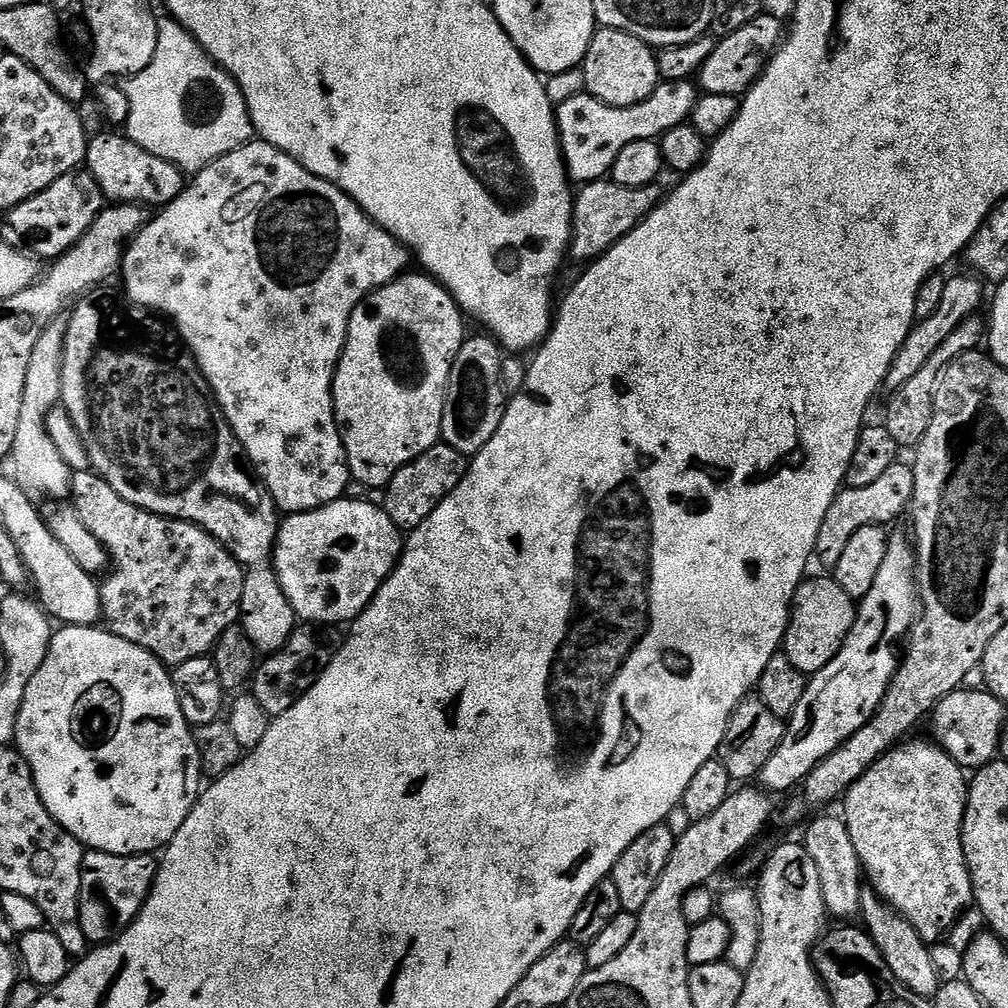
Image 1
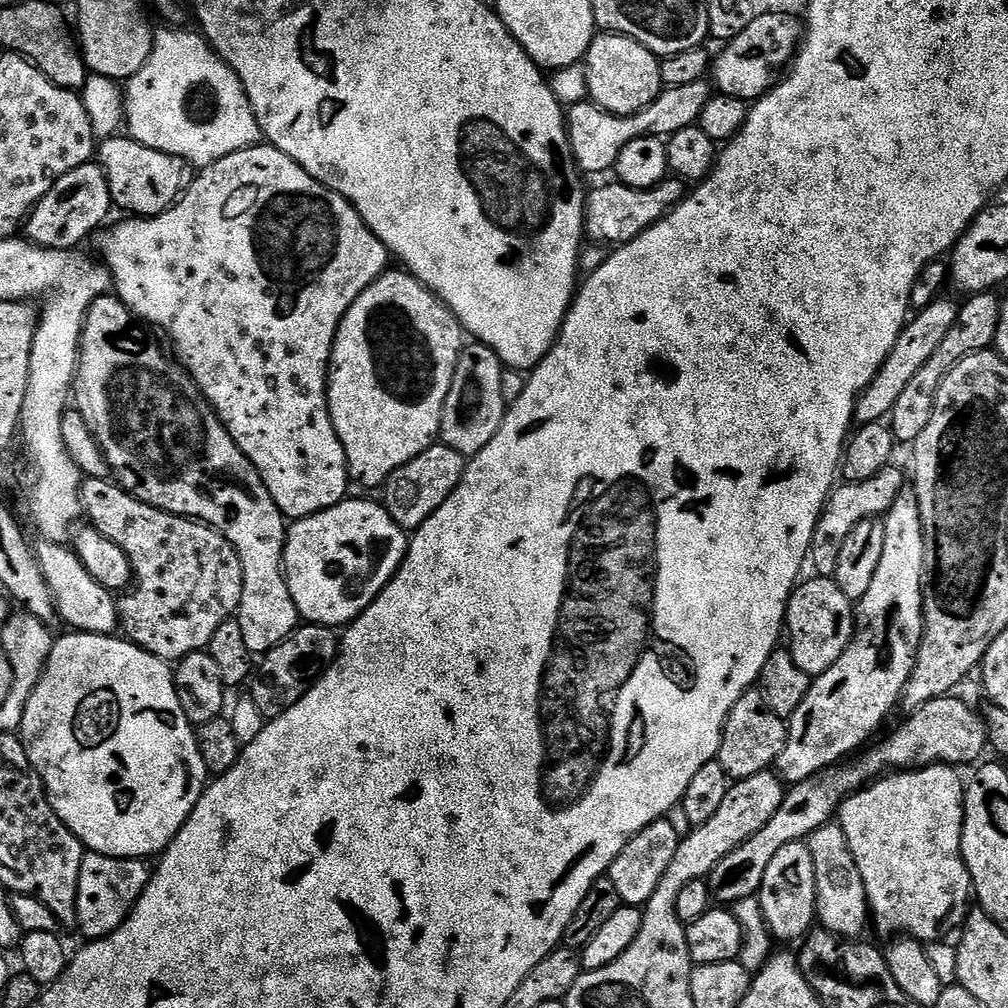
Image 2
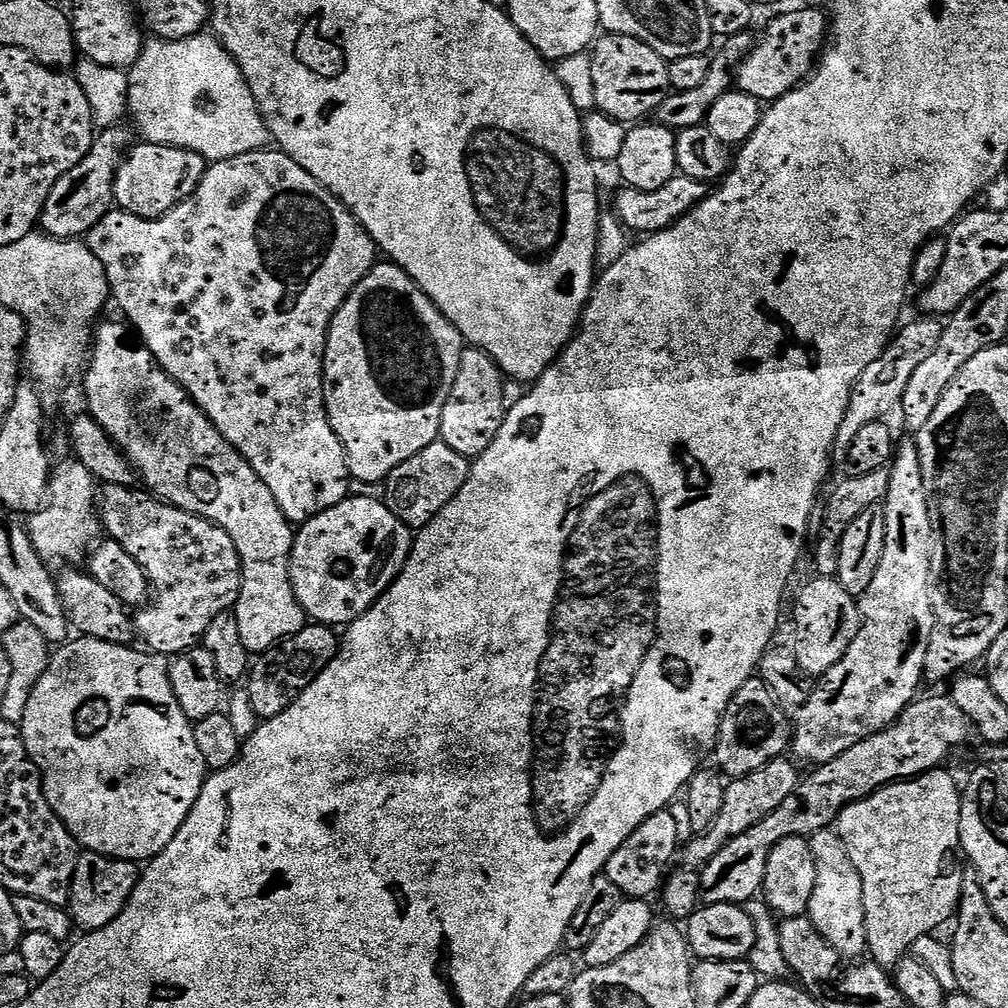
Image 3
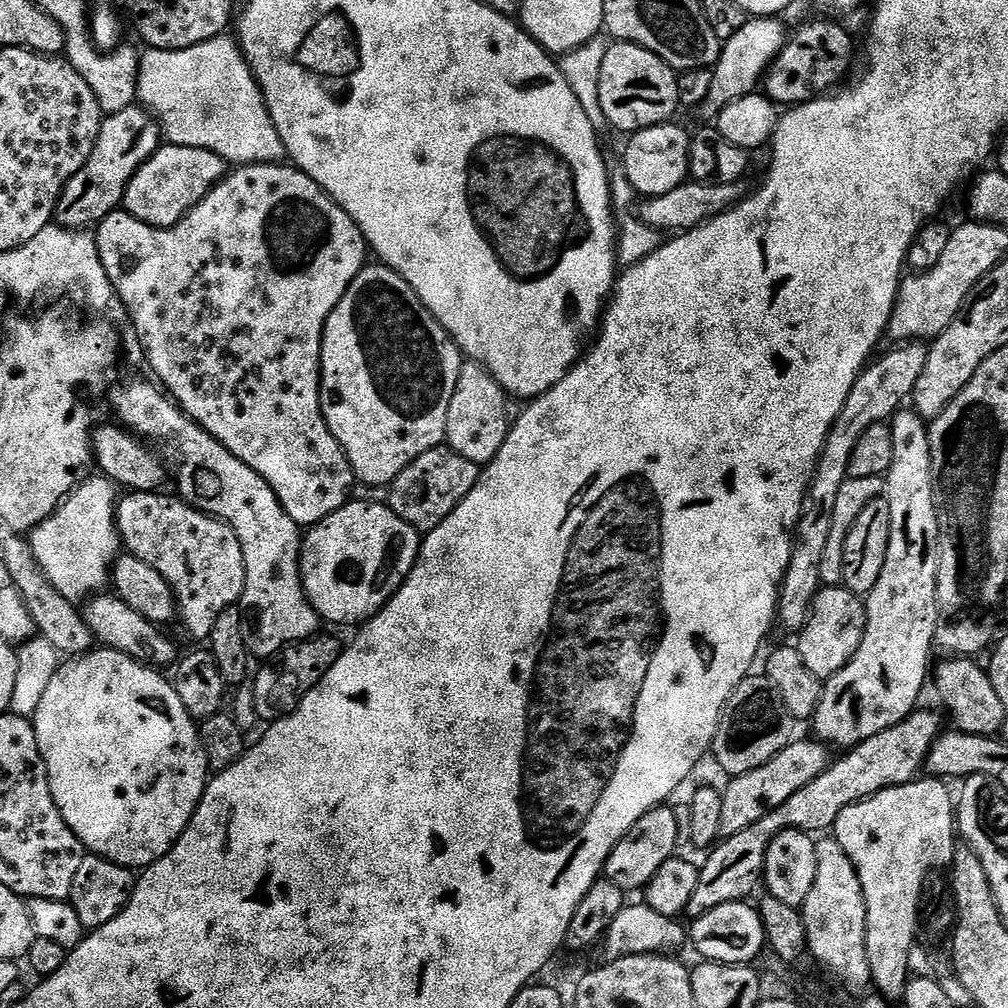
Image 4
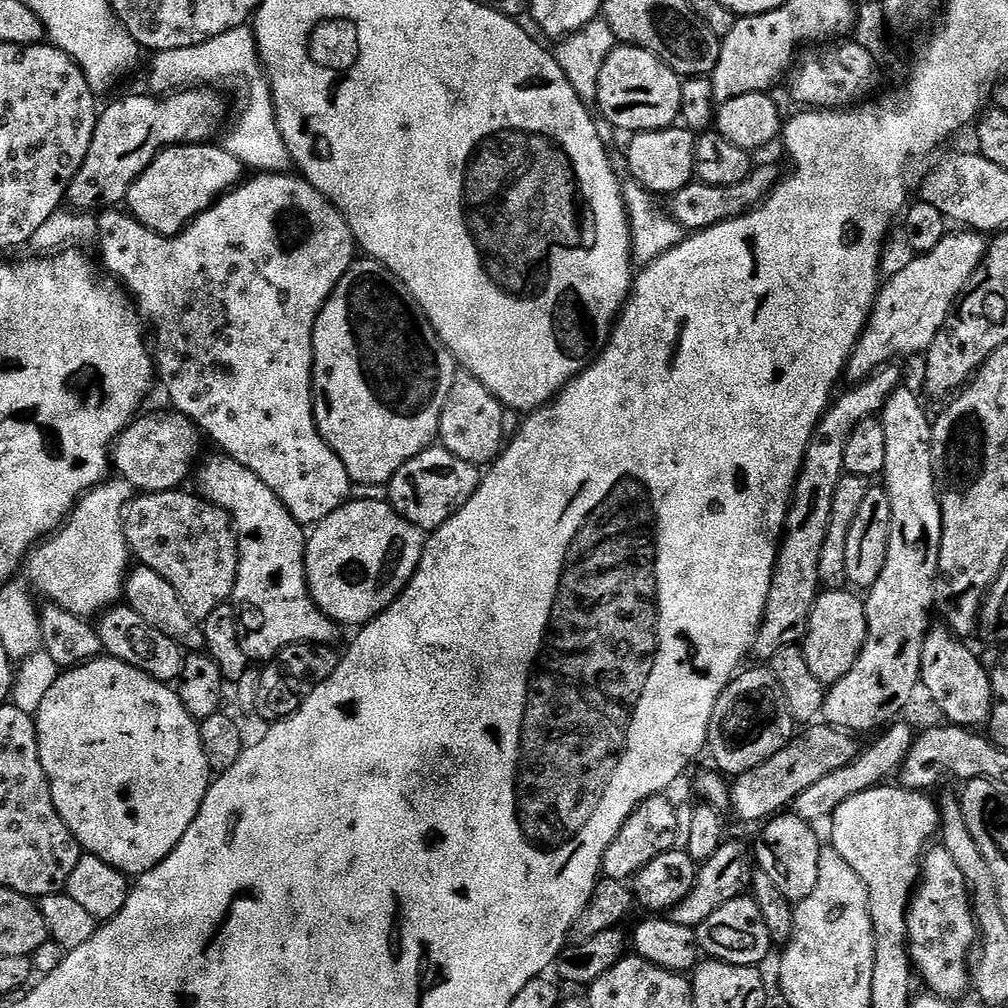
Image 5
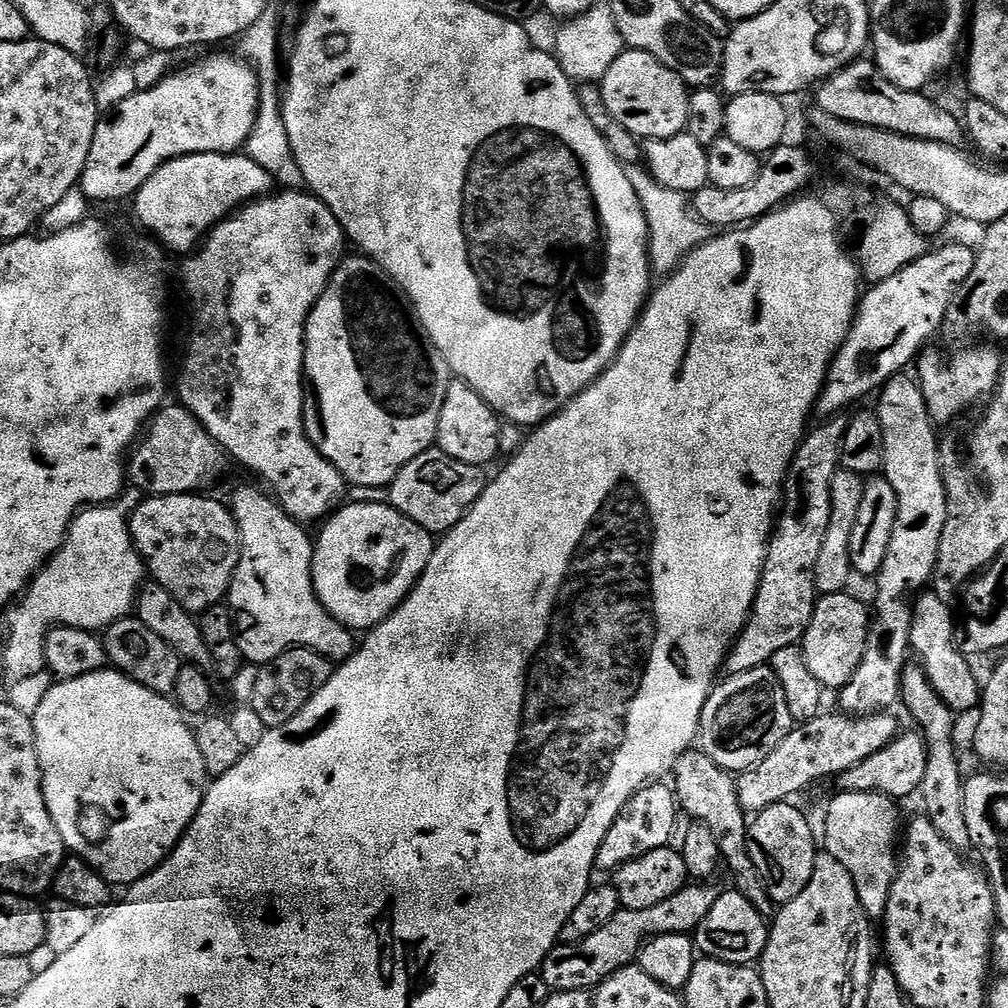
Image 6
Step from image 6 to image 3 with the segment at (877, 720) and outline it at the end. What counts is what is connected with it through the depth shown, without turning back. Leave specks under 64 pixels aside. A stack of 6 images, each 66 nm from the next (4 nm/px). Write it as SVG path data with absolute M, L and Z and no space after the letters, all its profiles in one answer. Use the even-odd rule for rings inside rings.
M781 758L766 762L766 766L762 766L762 770L754 770L754 774L735 777L725 787L722 810L718 813L718 818L714 818L714 826L683 845L682 860L684 856L685 862L688 863L685 865L692 870L703 869L704 865L710 862L710 858L714 858L714 854L718 854L722 846L726 846L726 842L746 834L754 826L758 826L762 818L774 814L774 810L778 810L784 799L790 798L790 794L794 794L794 790L800 785L802 772L795 766L797 767L791 759Z

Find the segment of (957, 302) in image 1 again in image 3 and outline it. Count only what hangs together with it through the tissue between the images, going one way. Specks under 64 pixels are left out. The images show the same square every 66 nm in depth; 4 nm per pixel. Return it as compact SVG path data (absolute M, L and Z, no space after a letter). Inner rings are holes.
M936 318L920 319L924 320L912 320L908 325L905 323L889 340L883 354L874 358L874 362L870 362L870 366L866 366L866 370L862 370L862 378L858 378L858 382L854 382L850 394L850 406L846 406L842 426L838 426L838 438L832 447L833 461L844 461L855 436L864 427L870 426L870 422L887 421L888 415L899 409L902 394L906 394L906 385L910 382L911 376L917 372L918 365L926 362L926 358L930 358L930 354L934 354L938 342L942 342L944 324Z

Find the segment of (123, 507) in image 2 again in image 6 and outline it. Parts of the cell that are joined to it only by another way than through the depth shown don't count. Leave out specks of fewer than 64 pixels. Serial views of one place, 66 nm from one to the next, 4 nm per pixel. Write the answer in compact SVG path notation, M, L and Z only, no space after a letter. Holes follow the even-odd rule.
M155 494L141 499L128 517L128 529L137 552L144 559L147 575L161 584L190 613L205 612L210 606L221 603L227 597L234 578L234 570L240 561L240 525L232 517L231 507L220 500L211 500L205 494Z

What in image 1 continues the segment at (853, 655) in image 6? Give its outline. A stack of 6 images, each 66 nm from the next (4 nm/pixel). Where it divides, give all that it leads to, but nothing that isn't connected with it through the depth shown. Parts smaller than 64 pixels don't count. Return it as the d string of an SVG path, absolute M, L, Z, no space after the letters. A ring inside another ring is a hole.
M820 575L824 576L805 579L794 594L782 645L782 655L805 674L822 671L840 653L856 621L857 601L852 600L831 575Z

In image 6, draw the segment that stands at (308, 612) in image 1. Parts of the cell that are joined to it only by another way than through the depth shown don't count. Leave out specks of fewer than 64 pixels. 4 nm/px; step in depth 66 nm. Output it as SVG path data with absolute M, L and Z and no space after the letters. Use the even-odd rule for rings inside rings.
M345 503L327 517L324 526L320 537L315 537L312 549L314 590L324 609L338 622L353 630L371 630L377 624L381 624L405 600L416 581L420 579L420 575L426 570L434 547L433 533L406 518L399 510L393 508L391 503Z

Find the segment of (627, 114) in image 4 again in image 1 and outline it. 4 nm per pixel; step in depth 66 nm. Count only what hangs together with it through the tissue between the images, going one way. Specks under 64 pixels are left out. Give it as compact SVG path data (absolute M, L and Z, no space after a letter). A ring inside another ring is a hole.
M597 27L584 55L582 71L588 95L610 106L634 106L638 102L646 102L646 98L650 98L662 82L656 52L638 38L617 28Z

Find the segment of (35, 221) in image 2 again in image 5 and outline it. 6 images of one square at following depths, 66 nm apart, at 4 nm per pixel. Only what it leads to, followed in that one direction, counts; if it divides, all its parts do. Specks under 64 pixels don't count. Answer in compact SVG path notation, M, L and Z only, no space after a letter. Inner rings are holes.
M197 86L165 95L163 98L147 95L128 96L125 100L116 100L105 112L103 109L97 115L94 142L90 142L90 154L86 154L86 162L82 162L78 174L68 187L66 200L73 209L91 213L93 210L112 210L123 205L128 199L130 186L144 173L146 166L154 162L157 154L177 144L202 144L211 141L212 135L220 127L225 127L224 115L227 114L228 108L224 105L224 100L220 97L223 95L219 91Z

